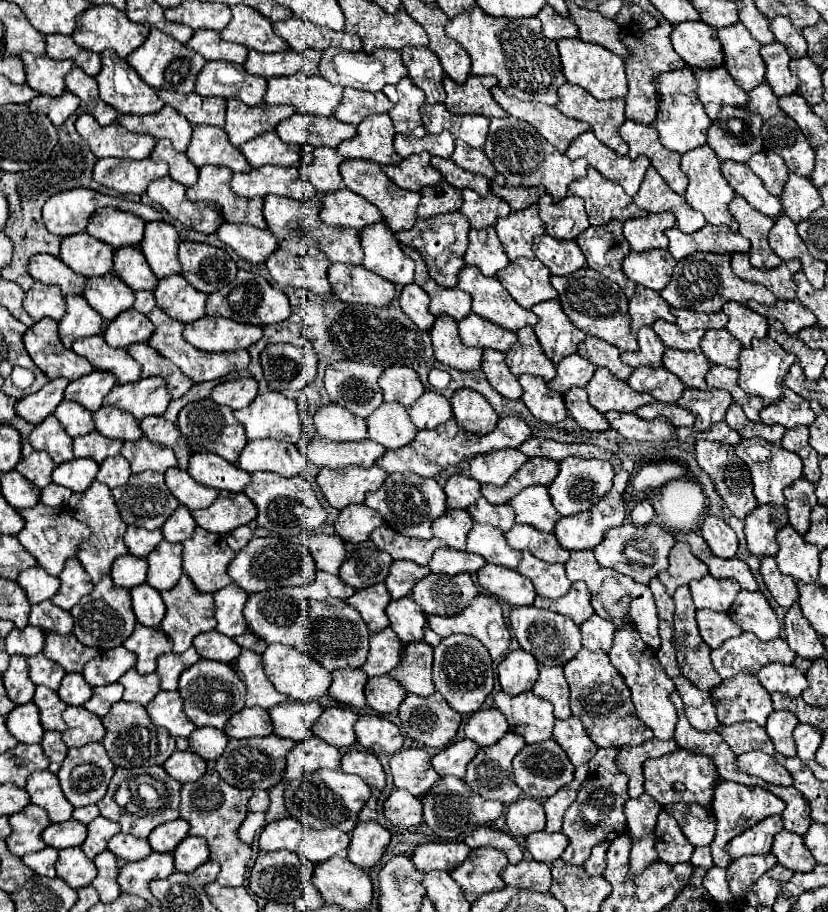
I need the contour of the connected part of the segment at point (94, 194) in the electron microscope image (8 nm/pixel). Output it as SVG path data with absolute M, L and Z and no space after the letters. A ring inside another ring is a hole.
M70 189L70 191L62 191L58 195L52 195L46 205L44 205L44 223L46 223L46 229L54 235L60 235L60 237L68 237L68 235L76 235L76 233L82 233L86 229L86 223L90 219L90 215L98 209L98 207L116 207L116 209L122 209L122 211L130 211L134 215L140 215L146 223L148 221L160 221L162 215L160 211L156 211L154 207L148 207L148 205L142 205L142 203L132 203L132 201L126 201L126 199L118 199L118 197L110 197L110 195L102 195L98 191L90 191L90 189Z

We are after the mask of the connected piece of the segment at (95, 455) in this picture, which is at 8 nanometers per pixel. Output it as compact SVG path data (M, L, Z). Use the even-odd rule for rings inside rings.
M92 431L84 437L74 437L72 447L76 457L92 457L96 463L102 463L106 457L114 457L122 449L122 441L116 439L106 439L98 431Z

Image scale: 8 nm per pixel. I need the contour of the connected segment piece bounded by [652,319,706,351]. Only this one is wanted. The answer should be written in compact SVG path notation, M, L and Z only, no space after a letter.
M656 321L652 325L652 329L656 331L656 335L664 341L666 347L672 347L672 349L682 349L682 351L700 351L700 341L704 337L704 329L696 329L692 333L684 333L680 331L674 323L668 323L668 321Z

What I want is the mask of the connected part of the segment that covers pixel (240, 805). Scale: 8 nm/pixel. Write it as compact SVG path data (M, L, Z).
M206 773L202 779L182 785L180 817L190 823L190 835L206 837L210 845L210 857L218 861L222 867L222 871L216 877L216 883L220 885L240 887L244 883L244 871L250 859L250 847L244 841L240 843L238 829L246 819L250 797L252 789L236 789L228 785L218 773Z

